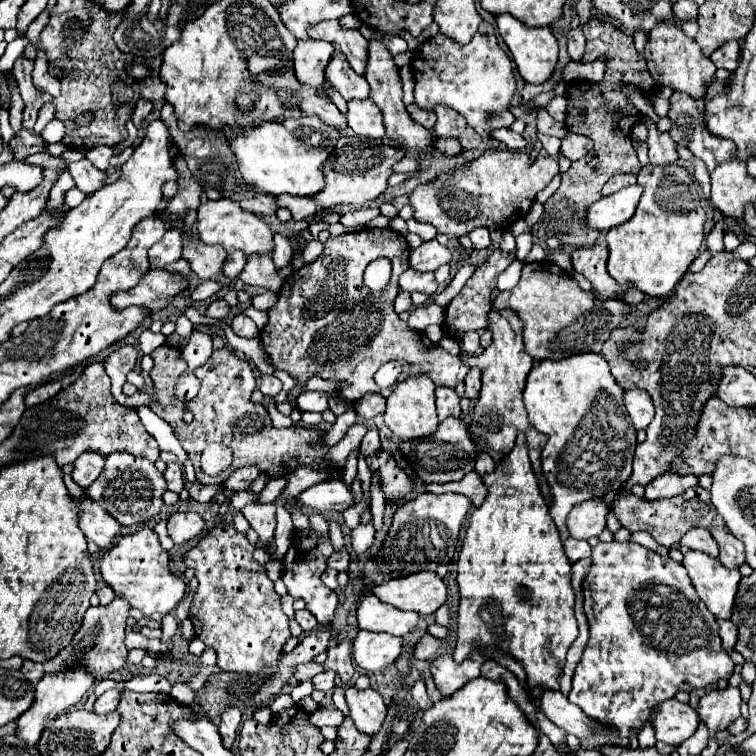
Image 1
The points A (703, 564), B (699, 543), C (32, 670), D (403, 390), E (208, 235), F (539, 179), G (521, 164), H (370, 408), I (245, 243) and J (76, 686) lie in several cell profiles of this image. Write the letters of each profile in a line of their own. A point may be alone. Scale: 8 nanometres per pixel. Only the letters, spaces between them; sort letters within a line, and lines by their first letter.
A
B
C
D
E I
F G
H
J

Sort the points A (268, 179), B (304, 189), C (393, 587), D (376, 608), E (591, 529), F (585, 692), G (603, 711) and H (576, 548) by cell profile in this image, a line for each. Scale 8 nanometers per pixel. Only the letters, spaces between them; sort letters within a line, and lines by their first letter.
A B
C
D
E
F G
H

